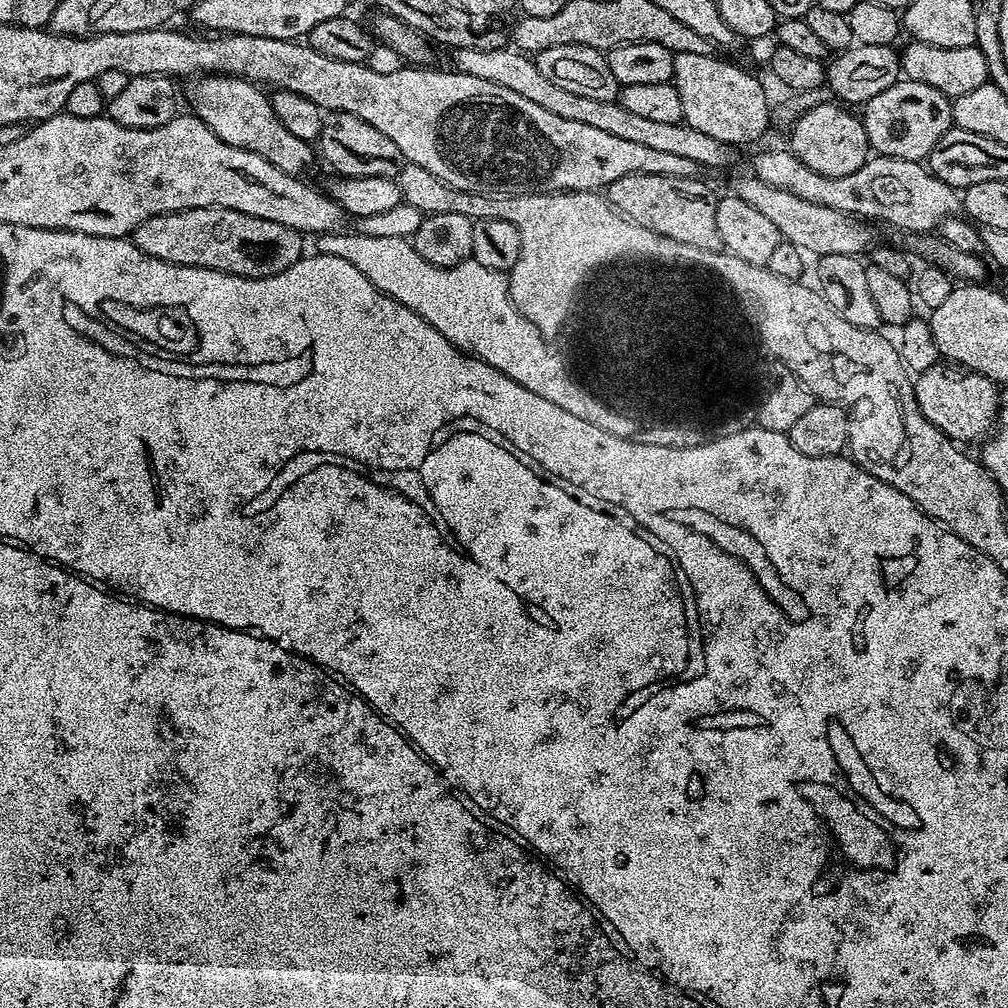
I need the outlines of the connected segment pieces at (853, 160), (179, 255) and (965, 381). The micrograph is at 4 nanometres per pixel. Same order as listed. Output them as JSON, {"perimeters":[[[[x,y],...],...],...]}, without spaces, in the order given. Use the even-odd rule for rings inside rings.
{"perimeters":[[[[813,103],[797,117],[790,129],[792,144],[790,151],[794,153],[810,170],[823,176],[845,176],[854,174],[870,158],[868,135],[864,129],[864,121],[855,111],[841,106],[839,103]],[[840,107],[840,108],[839,108]],[[850,111],[850,112],[847,112]]],[[[182,208],[176,212],[157,212],[154,216],[147,216],[137,224],[130,233],[132,243],[151,256],[160,260],[171,260],[173,264],[198,264],[206,268],[223,268],[230,272],[240,272],[251,260],[259,256],[272,256],[277,265],[287,266],[294,260],[301,259],[300,252],[301,233],[282,226],[282,222],[274,222],[266,218],[251,216],[246,212],[230,210],[229,208]]],[[[937,362],[919,373],[914,380],[916,401],[924,417],[935,424],[945,437],[961,436],[964,440],[972,440],[984,430],[986,432],[993,421],[998,407],[998,388],[986,377],[979,376],[976,373],[979,371],[956,368]]]]}

